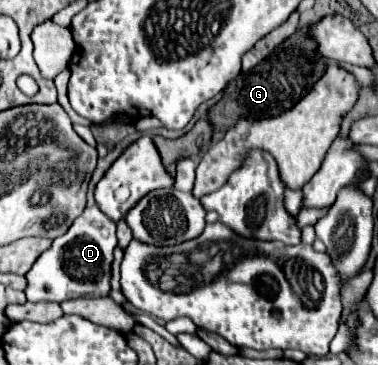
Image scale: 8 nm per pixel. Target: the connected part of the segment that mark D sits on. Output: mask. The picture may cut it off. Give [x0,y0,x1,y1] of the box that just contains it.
[24,206,116,302]

